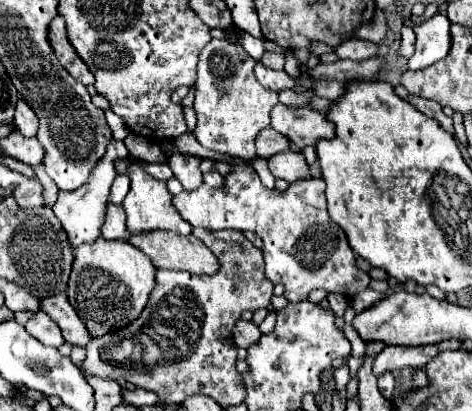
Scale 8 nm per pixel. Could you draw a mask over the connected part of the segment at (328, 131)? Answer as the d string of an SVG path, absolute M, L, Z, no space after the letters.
M281 102L271 110L271 128L287 136L297 148L315 146L317 140L335 136L335 128L325 120L325 114L311 108L287 108Z

